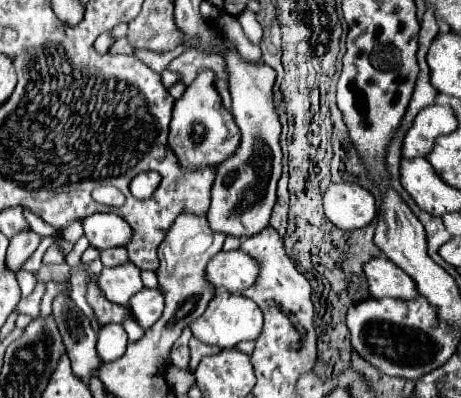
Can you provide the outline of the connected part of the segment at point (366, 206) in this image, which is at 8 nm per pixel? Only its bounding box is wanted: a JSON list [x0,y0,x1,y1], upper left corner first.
[324,183,376,231]

